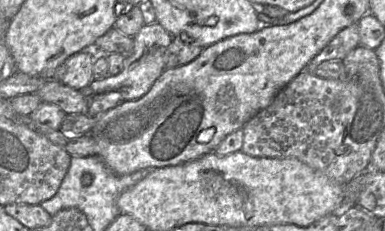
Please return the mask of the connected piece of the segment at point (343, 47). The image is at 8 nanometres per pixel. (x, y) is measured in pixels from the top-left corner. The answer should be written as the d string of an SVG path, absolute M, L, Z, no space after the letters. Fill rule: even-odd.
M353 23L339 31L331 41L307 64L305 70L313 70L324 61L342 60L352 49L359 45L358 24Z

